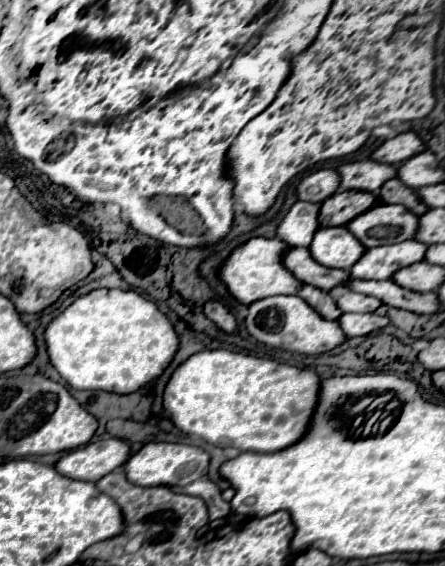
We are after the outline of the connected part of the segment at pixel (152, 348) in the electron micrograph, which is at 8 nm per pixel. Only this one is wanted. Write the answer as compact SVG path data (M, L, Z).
M92 290L78 298L46 328L48 356L58 374L76 390L132 394L162 376L180 340L158 306L134 290Z

